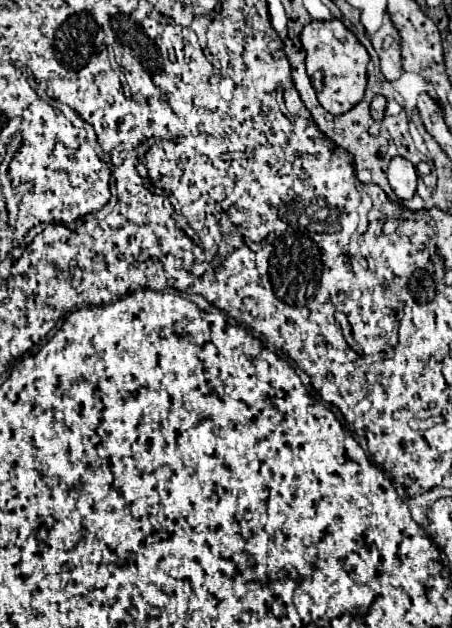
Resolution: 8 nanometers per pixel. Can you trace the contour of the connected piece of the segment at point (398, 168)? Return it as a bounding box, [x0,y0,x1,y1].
[387,157,417,201]

